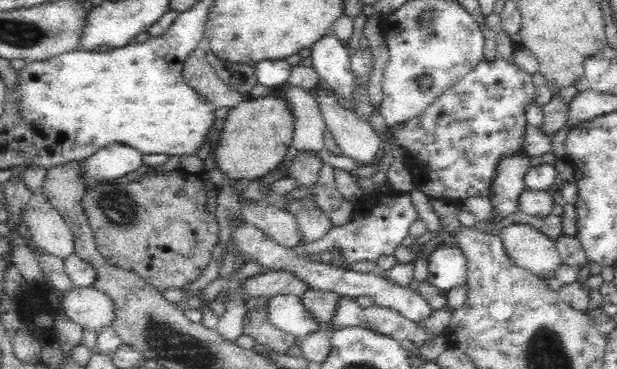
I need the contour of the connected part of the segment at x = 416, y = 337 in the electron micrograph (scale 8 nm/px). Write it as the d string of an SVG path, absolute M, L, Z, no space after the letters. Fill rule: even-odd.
M354 297L343 298L343 302L331 322L332 325L338 325L340 328L366 328L397 341L410 340L419 350L426 344L434 342L439 335L422 323L406 320L397 312L376 306L360 308L356 305Z

